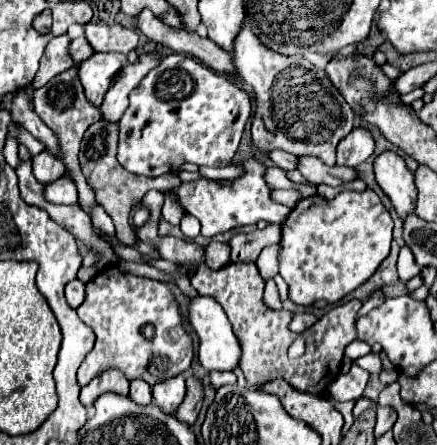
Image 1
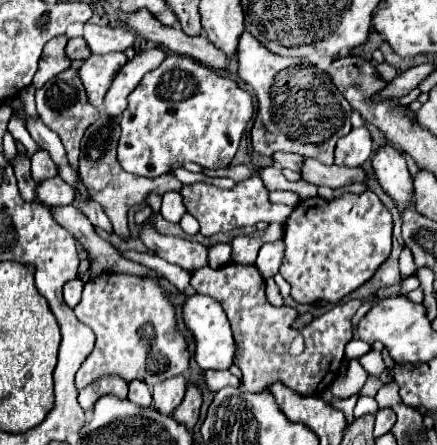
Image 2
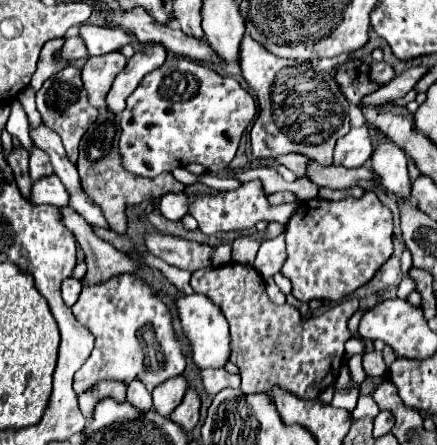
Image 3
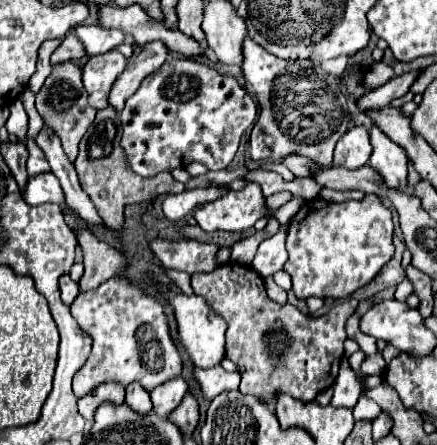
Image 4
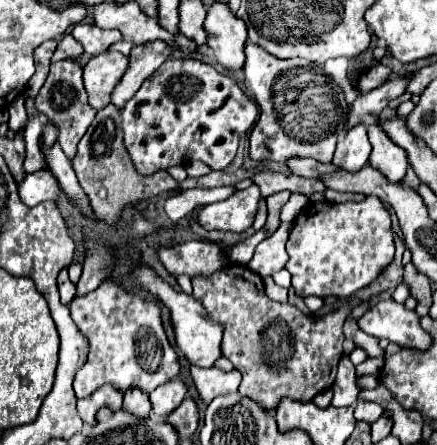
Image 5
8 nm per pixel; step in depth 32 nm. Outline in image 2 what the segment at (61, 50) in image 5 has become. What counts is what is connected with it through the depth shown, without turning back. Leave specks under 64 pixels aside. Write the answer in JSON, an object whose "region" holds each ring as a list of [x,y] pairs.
{"region":[[[72,38],[72,40],[68,40],[66,54],[70,60],[86,60],[90,56],[90,48],[84,38]]]}

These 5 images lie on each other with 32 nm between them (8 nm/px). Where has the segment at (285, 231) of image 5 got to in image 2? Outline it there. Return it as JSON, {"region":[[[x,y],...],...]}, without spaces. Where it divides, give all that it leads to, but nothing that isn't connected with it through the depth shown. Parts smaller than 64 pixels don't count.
{"region":[[[282,240],[272,242],[272,244],[264,244],[264,248],[260,248],[260,254],[258,254],[258,260],[256,260],[256,268],[260,270],[264,280],[268,280],[274,274],[278,274],[278,268],[282,264],[282,256],[284,256]]]}

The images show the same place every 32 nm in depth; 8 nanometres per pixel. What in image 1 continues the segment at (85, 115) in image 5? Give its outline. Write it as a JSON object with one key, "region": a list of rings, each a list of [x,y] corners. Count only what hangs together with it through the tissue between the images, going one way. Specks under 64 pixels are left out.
{"region":[[[72,66],[70,70],[58,74],[56,78],[52,78],[46,86],[34,90],[34,108],[36,108],[36,114],[42,118],[44,124],[48,124],[48,128],[58,136],[58,144],[60,144],[60,160],[64,162],[64,166],[70,170],[70,176],[74,178],[74,182],[78,184],[78,194],[80,194],[80,200],[78,204],[82,206],[82,210],[86,214],[92,212],[92,208],[96,206],[96,198],[94,198],[94,192],[92,188],[88,186],[84,174],[80,172],[80,164],[78,164],[78,148],[80,148],[80,142],[82,142],[82,136],[84,132],[88,130],[90,124],[94,124],[96,120],[100,120],[100,110],[90,104],[84,96],[84,90],[82,90],[82,84],[78,80],[78,70],[76,66]]]}

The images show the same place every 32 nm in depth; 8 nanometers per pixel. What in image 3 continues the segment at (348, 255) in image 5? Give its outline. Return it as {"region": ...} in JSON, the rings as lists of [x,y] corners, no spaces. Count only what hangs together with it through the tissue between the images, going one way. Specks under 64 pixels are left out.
{"region":[[[374,192],[338,202],[312,198],[300,202],[286,224],[286,262],[282,274],[292,282],[292,296],[300,302],[338,302],[364,286],[392,256],[392,212]]]}

